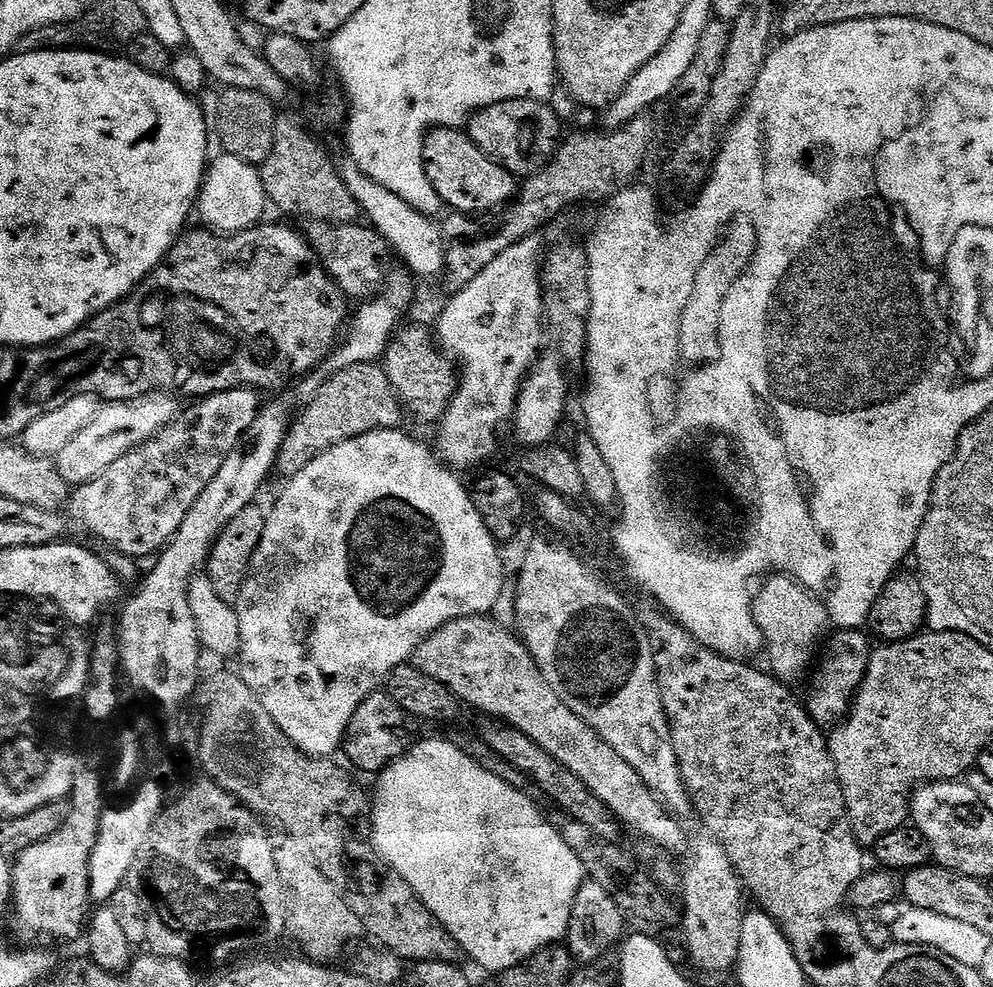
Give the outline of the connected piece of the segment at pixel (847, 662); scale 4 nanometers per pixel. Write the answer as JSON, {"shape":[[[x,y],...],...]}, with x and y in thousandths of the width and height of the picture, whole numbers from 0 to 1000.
{"shape":[[[846,638],[841,642],[842,645],[839,643],[833,649],[832,660],[825,666],[817,682],[818,694],[814,697],[814,709],[812,708],[812,716],[818,729],[827,736],[841,736],[853,726],[858,711],[862,707],[862,700],[870,690],[870,684],[874,678],[875,645],[866,638]]]}

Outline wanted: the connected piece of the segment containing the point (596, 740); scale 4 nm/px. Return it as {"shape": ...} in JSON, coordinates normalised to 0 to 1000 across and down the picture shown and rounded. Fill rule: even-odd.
{"shape":[[[470,624],[447,632],[421,655],[417,676],[437,687],[464,714],[472,713],[495,725],[496,730],[507,730],[513,738],[520,738],[530,748],[547,755],[557,766],[563,766],[576,778],[579,787],[591,790],[611,816],[616,816],[628,839],[646,852],[654,851],[673,863],[688,860],[689,839],[685,836],[688,834],[662,811],[634,772],[625,768],[589,729],[582,727],[574,715],[562,711],[562,703],[550,695],[523,643],[492,628],[487,624]]]}

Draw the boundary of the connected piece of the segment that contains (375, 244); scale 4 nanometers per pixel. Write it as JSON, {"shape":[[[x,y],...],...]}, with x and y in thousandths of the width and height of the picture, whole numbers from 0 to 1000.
{"shape":[[[318,225],[311,230],[314,232],[308,235],[308,242],[314,248],[314,254],[317,255],[319,263],[326,268],[326,275],[334,281],[338,291],[350,302],[353,302],[353,300],[367,300],[363,302],[374,301],[380,295],[378,292],[382,290],[383,283],[387,280],[387,255],[389,256],[387,243],[380,238],[375,230],[366,229],[367,231],[362,231],[361,228],[362,226],[359,225],[341,229]]]}

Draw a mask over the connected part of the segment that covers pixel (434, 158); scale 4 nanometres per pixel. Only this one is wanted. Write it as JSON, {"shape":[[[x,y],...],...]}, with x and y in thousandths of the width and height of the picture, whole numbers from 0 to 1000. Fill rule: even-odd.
{"shape":[[[438,130],[427,139],[425,174],[442,201],[462,218],[481,219],[483,215],[501,214],[511,208],[522,195],[519,178],[485,156],[468,133]]]}

